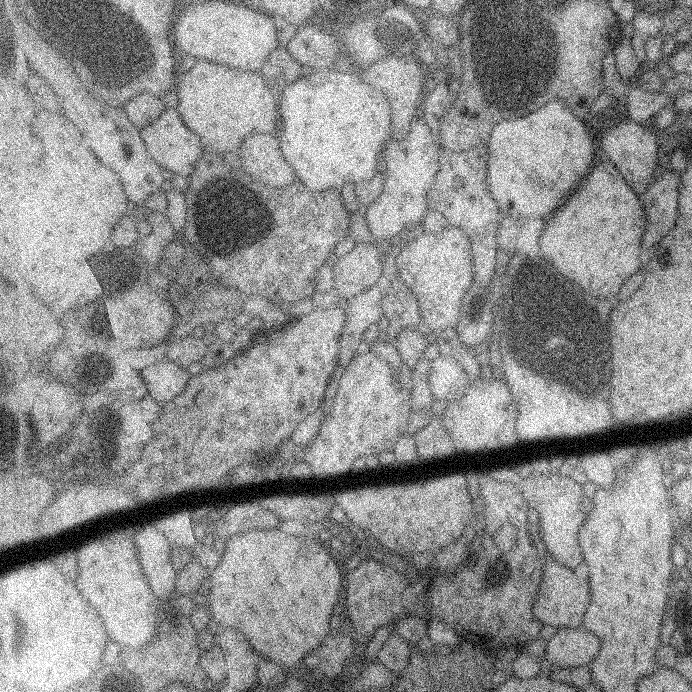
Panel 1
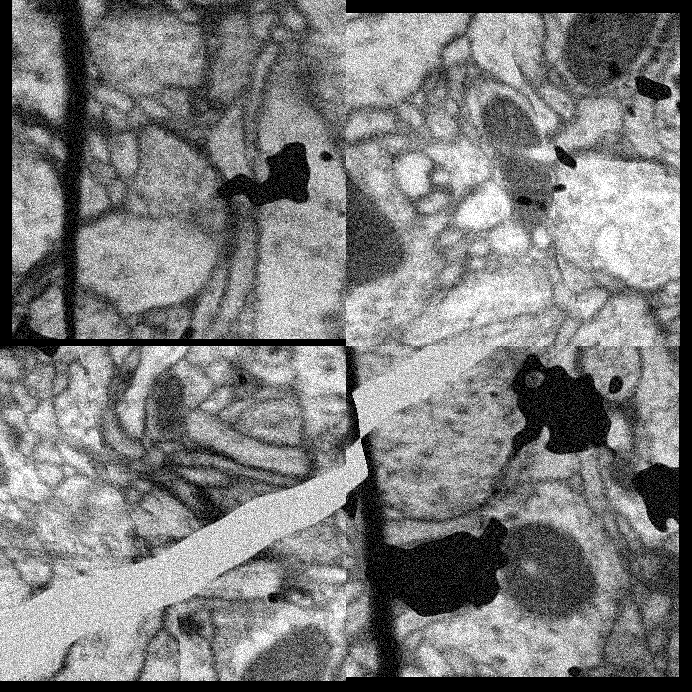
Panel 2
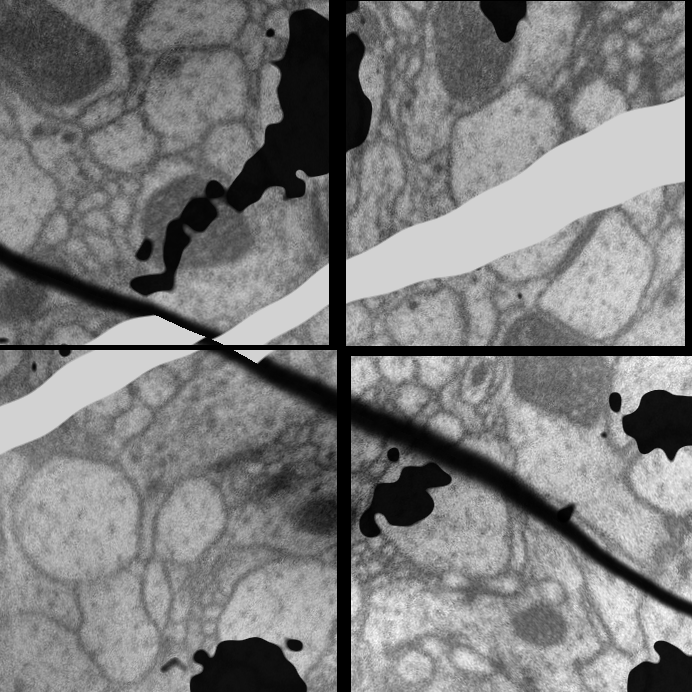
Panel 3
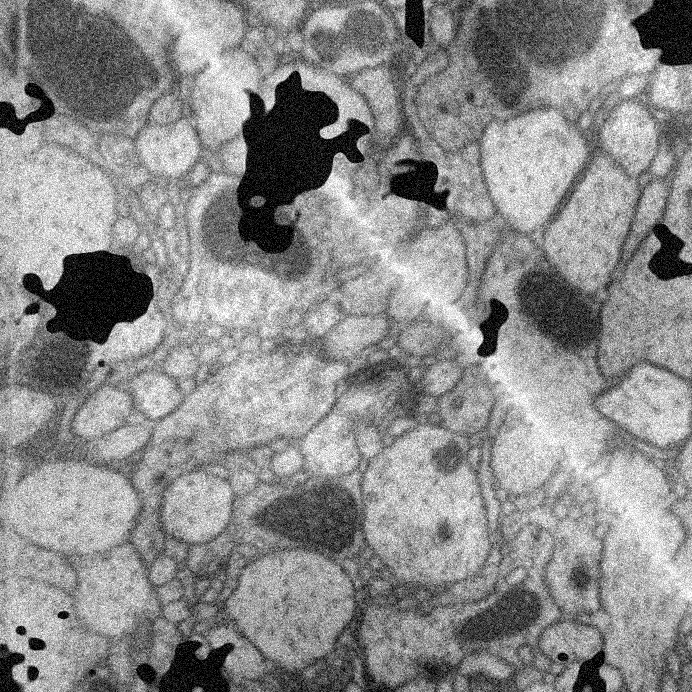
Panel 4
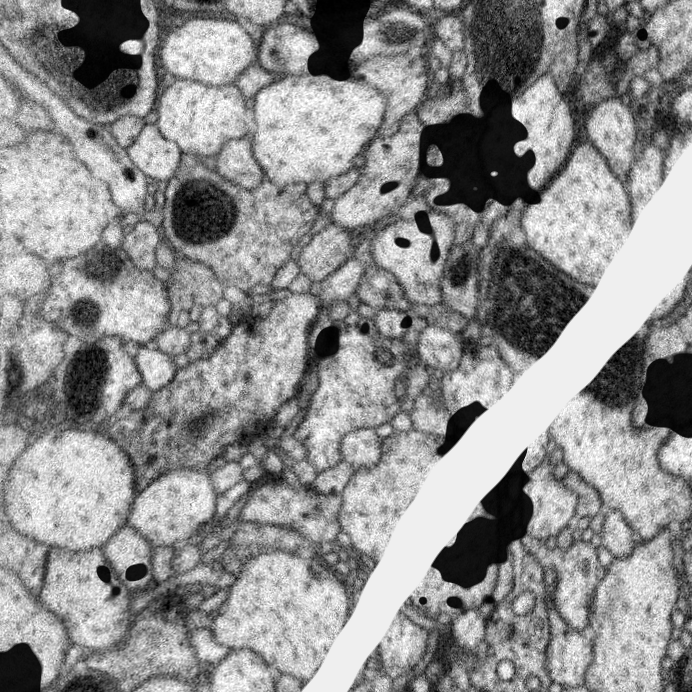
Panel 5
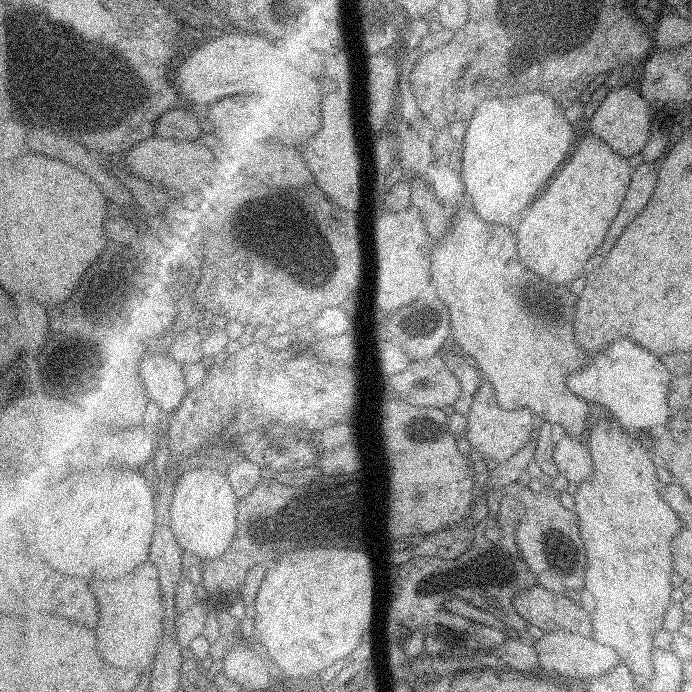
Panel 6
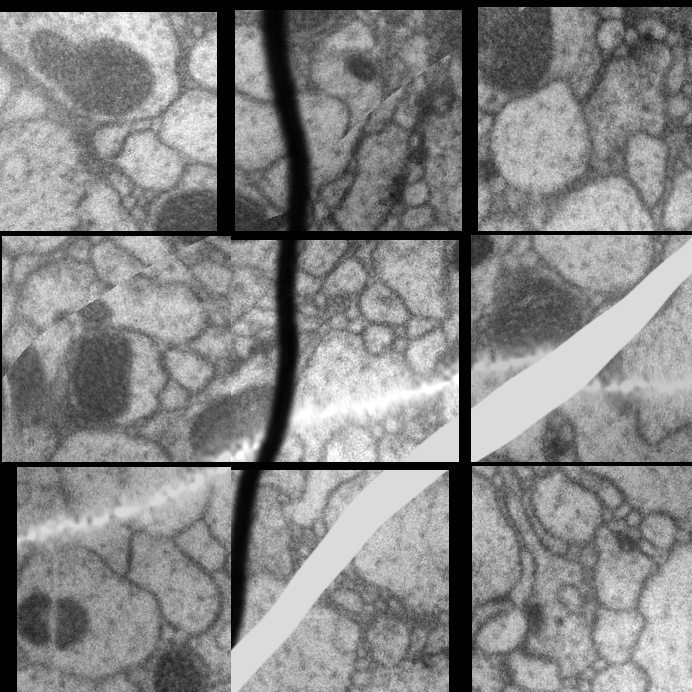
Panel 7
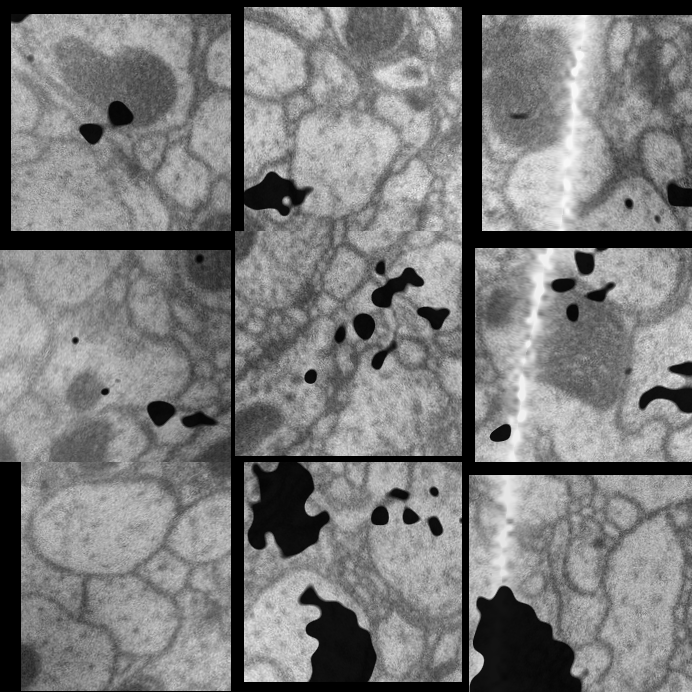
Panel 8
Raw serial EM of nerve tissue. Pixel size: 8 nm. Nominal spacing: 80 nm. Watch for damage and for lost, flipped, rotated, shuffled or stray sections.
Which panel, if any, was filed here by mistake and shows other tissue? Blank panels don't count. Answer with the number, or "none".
2

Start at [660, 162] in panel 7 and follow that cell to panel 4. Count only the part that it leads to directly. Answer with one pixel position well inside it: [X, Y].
[629, 131]

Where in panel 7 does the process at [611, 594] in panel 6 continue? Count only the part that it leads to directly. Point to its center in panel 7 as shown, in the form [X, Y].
[679, 600]

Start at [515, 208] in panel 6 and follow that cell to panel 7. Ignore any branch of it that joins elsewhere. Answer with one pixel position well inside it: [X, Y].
[541, 142]

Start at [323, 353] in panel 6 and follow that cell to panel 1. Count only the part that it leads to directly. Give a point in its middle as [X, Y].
[367, 309]

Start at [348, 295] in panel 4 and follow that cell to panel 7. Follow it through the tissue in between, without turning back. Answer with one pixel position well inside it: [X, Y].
[324, 251]

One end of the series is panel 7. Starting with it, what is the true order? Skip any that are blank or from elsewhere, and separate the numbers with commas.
7, 8, 5, 1, 3, 4, 6

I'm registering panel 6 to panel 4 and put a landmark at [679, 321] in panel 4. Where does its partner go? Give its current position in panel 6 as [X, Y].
[663, 304]

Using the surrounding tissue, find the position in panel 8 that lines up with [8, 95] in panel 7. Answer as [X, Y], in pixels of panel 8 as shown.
[45, 112]

